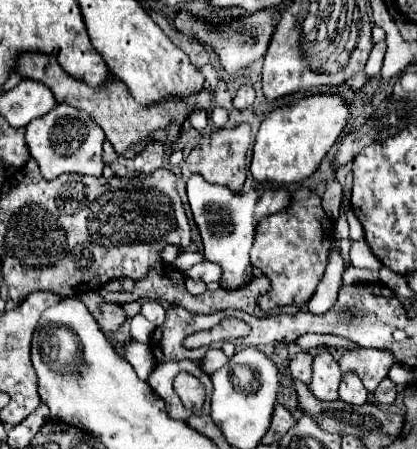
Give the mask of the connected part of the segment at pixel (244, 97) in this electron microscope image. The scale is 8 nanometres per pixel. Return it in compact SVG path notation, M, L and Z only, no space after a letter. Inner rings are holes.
M241 85L239 91L237 91L237 95L233 97L233 107L239 109L239 111L243 111L243 109L251 107L253 101L255 101L255 89L251 85Z

